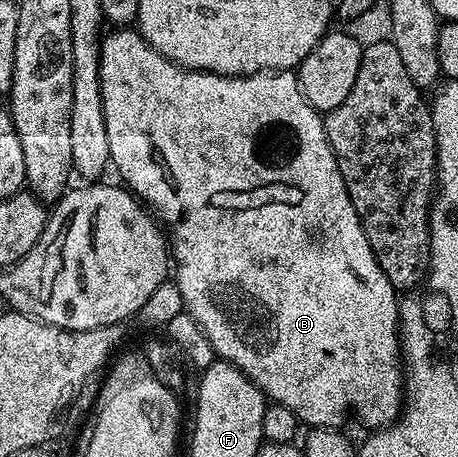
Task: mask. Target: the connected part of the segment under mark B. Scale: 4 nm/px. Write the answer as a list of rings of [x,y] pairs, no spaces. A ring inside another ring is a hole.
[[[138,30],[109,31],[102,36],[99,45],[99,76],[111,163],[124,179],[120,180],[158,216],[169,232],[173,282],[181,289],[183,310],[193,317],[193,321],[197,321],[197,325],[201,325],[216,356],[248,375],[272,404],[279,403],[291,409],[298,422],[303,425],[307,423],[308,428],[342,428],[350,411],[367,429],[382,429],[395,422],[401,414],[405,394],[405,367],[401,362],[399,337],[400,296],[389,277],[385,277],[365,237],[365,229],[357,217],[357,209],[353,209],[341,169],[337,169],[333,149],[327,140],[323,128],[324,116],[315,111],[309,101],[305,101],[298,74],[294,70],[260,71],[257,75],[215,75],[211,71],[190,71],[157,53],[157,49],[150,47]]]

